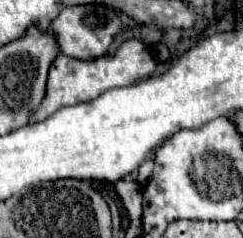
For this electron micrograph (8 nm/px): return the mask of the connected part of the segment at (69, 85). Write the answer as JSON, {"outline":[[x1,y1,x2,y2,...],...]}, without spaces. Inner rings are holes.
{"outline":[[130,38,124,40,116,54,104,54,96,60,78,60,78,58,70,58,64,54,58,54,56,60,50,66,48,72,48,82,46,82,46,96,40,102,40,106,30,114,28,122,42,122,46,116,52,116,58,108,64,106,72,106,72,104,80,104,80,102,90,102,94,98,98,98,102,92,110,90,110,88,122,88,122,86,132,86,144,78,150,78,156,72,156,60,154,54,148,46,144,46,140,40]]}

